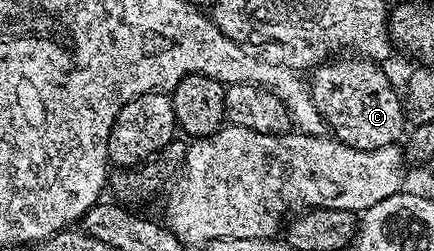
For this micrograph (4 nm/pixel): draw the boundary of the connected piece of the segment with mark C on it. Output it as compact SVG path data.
M346 57L319 63L308 75L310 96L318 104L333 138L361 151L375 151L389 143L397 144L402 126L407 126L408 120L403 111L403 96L386 76L382 68L385 66L365 57L342 58Z

